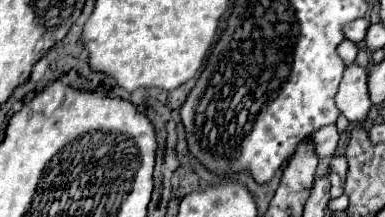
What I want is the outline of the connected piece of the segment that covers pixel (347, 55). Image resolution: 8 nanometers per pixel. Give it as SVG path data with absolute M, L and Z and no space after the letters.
M343 40L343 42L337 46L337 54L339 54L339 58L343 60L343 64L345 64L345 66L349 66L349 64L353 64L353 62L355 62L357 46L355 46L355 44L351 44L349 40Z

